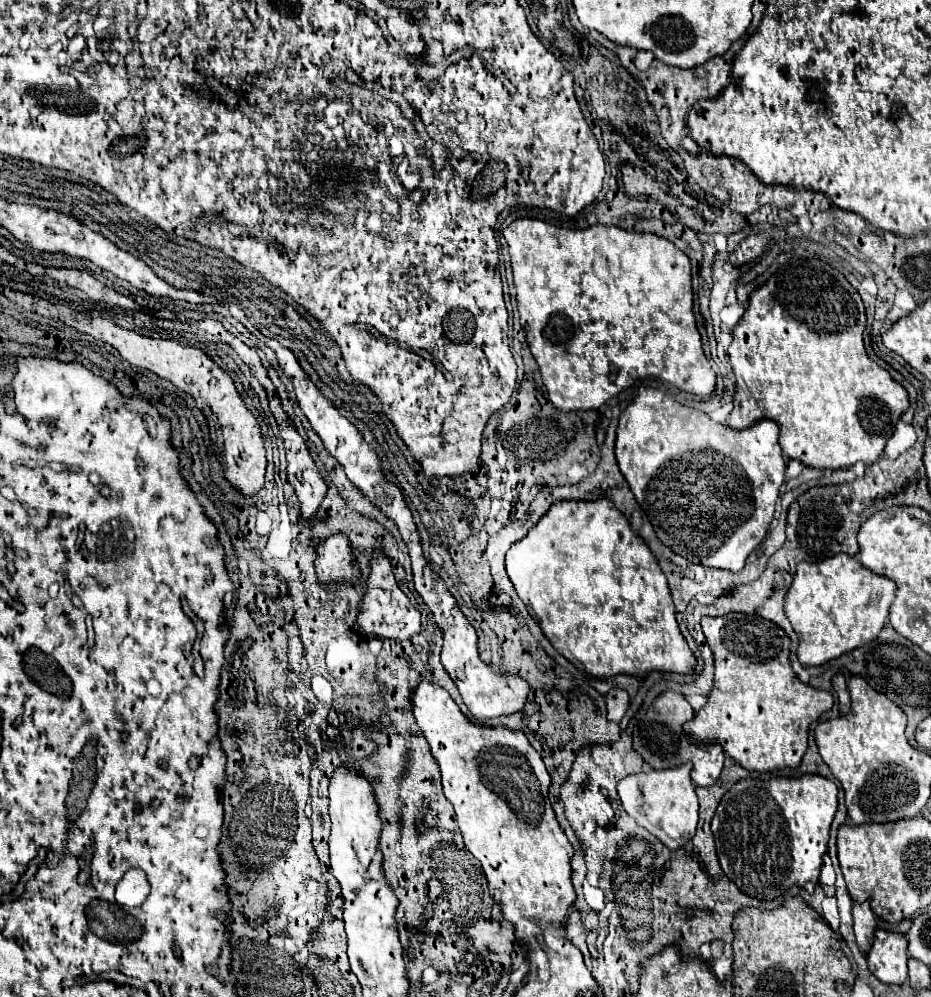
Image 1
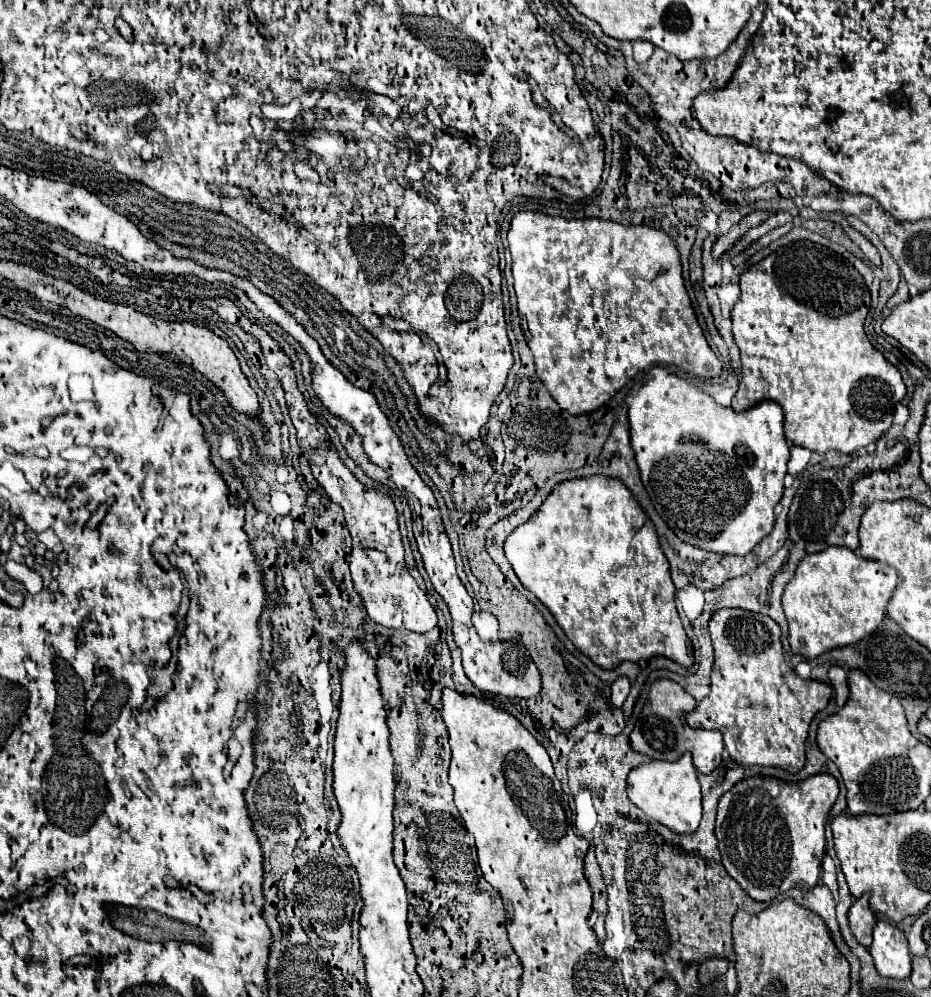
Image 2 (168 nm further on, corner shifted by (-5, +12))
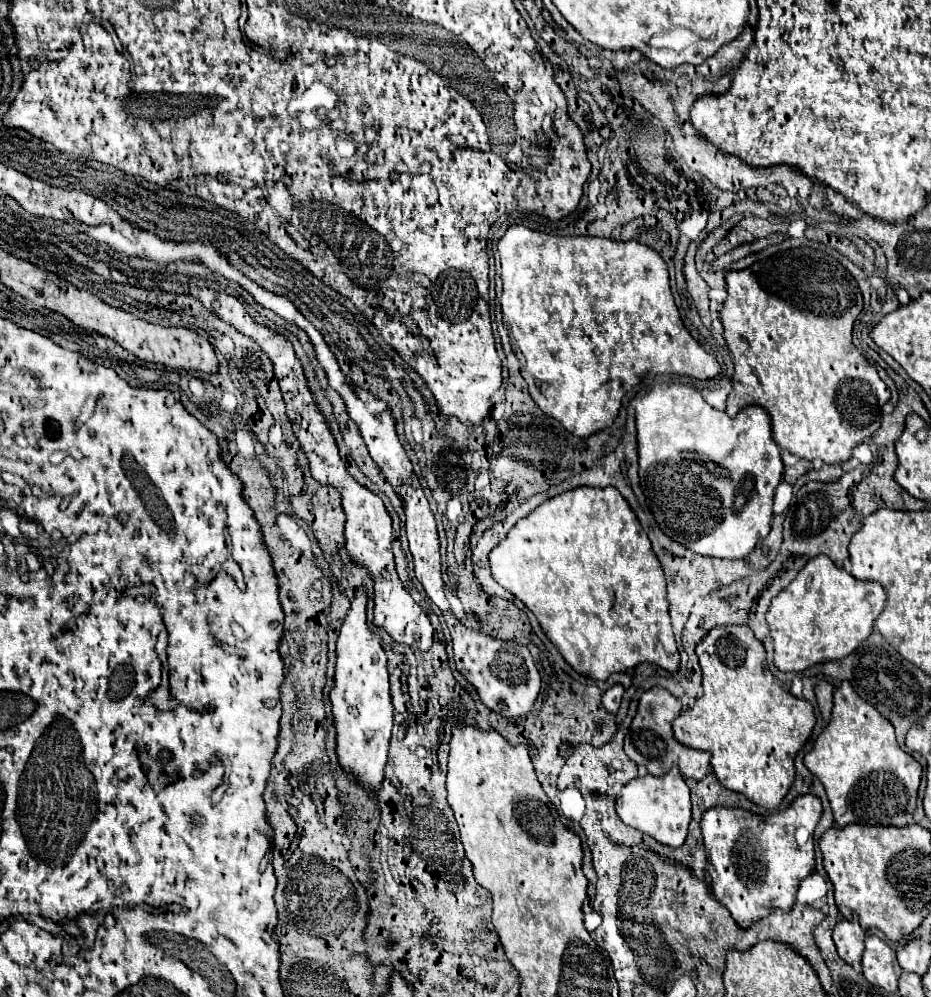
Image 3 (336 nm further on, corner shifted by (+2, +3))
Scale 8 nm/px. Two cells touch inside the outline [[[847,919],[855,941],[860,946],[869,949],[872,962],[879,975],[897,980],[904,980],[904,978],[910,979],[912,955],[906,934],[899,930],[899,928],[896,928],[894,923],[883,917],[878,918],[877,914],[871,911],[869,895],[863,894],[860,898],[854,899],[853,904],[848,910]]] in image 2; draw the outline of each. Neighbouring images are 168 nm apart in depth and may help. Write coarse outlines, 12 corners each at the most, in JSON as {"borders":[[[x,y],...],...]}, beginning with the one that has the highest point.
{"borders":[[[869,895],[856,898],[847,919],[855,941],[869,949],[877,914]],[[877,918],[869,953],[879,975],[910,979],[906,934]]]}

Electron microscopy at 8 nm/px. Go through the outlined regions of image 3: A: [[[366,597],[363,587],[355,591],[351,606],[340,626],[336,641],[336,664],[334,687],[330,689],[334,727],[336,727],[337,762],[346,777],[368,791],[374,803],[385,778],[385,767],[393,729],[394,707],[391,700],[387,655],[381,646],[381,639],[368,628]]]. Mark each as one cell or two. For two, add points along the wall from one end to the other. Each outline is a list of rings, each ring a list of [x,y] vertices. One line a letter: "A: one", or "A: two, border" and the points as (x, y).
A: one

